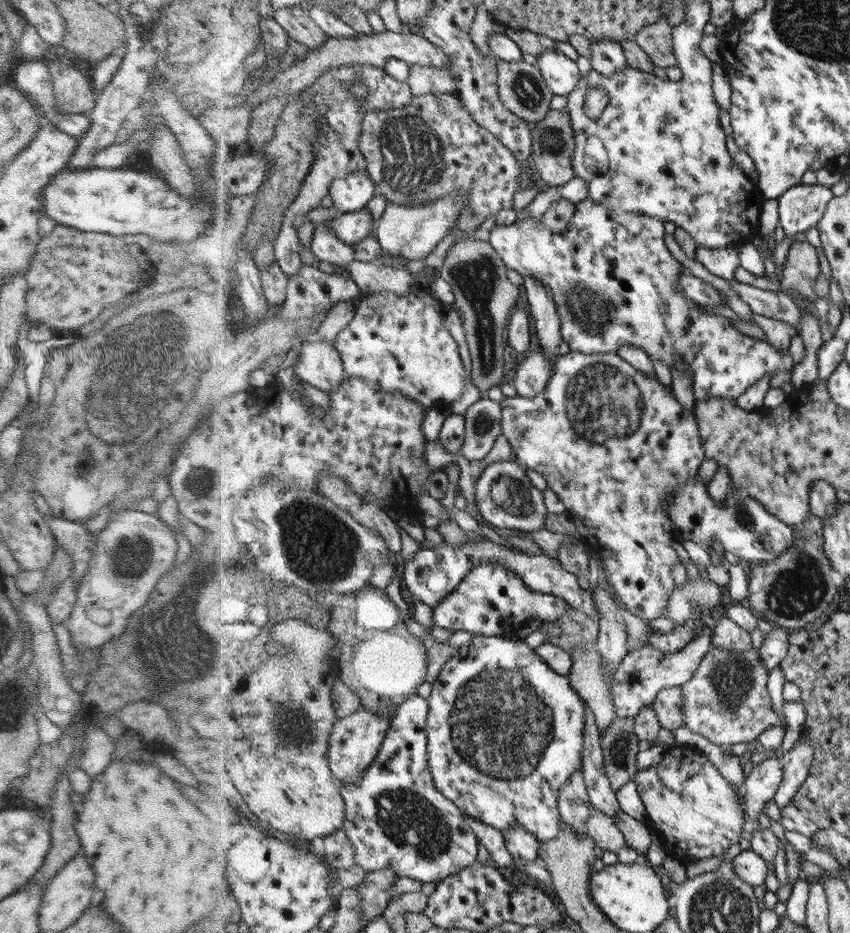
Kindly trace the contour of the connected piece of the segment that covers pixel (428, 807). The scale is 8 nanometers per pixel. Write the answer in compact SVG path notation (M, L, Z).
M414 695L400 705L394 716L392 729L383 742L382 750L376 762L360 775L356 783L344 783L338 780L347 801L347 822L344 828L354 842L358 865L369 872L376 870L394 870L400 877L410 877L423 882L441 883L444 879L460 873L476 860L478 838L464 820L464 811L448 798L435 781L435 773L430 764L429 699Z

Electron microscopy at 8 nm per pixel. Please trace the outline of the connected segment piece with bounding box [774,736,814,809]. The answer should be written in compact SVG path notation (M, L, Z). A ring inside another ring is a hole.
M802 736L794 748L785 752L780 758L784 777L782 777L782 783L780 783L780 788L776 791L774 797L780 809L792 800L794 794L798 792L798 788L806 780L813 758L812 742Z

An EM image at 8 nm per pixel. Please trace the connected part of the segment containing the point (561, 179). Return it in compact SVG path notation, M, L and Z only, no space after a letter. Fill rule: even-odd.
M567 108L563 111L550 111L550 114L540 123L528 122L532 137L531 163L540 184L564 186L575 176L574 165L571 163L576 148L576 130L572 128L572 116Z

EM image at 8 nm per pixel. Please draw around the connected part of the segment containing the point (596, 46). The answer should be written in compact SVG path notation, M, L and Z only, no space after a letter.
M598 40L591 44L590 62L592 70L610 78L610 75L626 67L622 46L612 40Z

